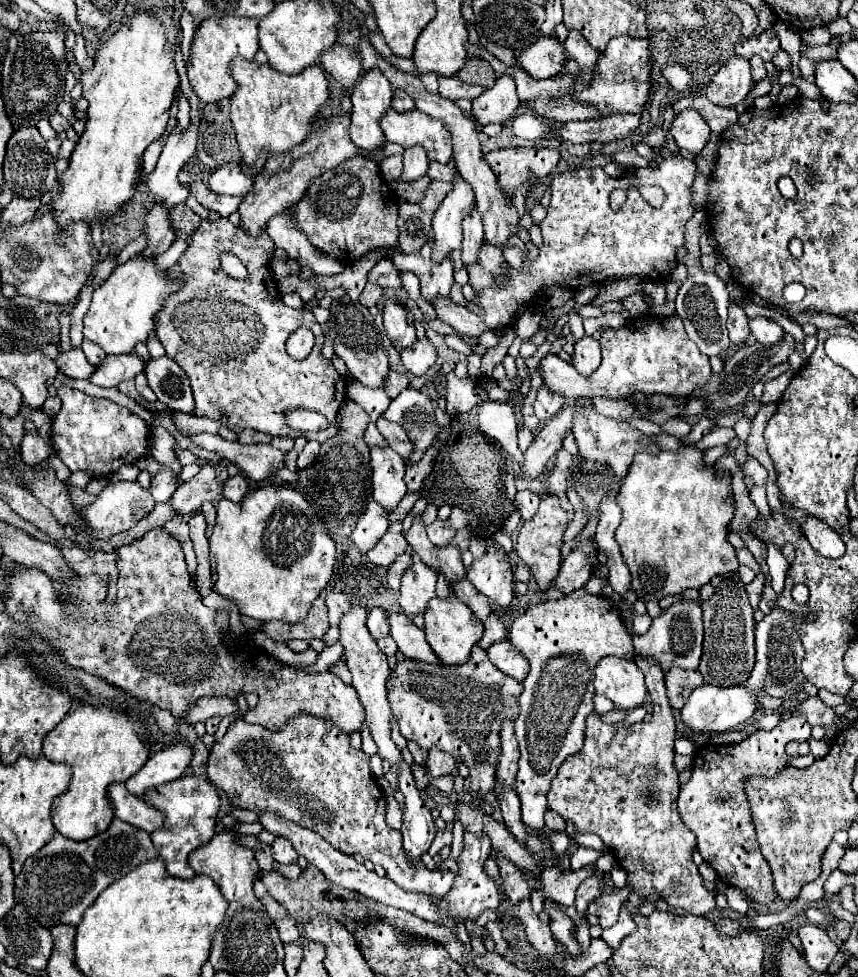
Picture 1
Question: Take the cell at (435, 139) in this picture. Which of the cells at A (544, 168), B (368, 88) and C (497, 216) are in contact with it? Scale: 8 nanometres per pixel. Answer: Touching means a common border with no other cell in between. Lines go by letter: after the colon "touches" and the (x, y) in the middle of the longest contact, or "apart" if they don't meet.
A: apart
B: touches (380, 126)
C: touches (444, 127)

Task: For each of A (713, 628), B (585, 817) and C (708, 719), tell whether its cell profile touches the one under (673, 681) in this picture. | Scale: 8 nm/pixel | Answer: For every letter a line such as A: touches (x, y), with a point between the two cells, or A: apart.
A: touches (701, 674)
B: touches (665, 690)
C: touches (690, 694)

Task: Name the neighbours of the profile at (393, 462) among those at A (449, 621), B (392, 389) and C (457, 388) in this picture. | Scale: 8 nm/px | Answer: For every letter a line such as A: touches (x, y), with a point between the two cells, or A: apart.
A: apart
B: apart
C: apart

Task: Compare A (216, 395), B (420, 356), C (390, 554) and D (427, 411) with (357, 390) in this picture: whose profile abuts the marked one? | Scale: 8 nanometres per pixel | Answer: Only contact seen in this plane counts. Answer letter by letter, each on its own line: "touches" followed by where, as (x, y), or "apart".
A: touches (345, 389)
B: apart
C: apart
D: touches (386, 408)

